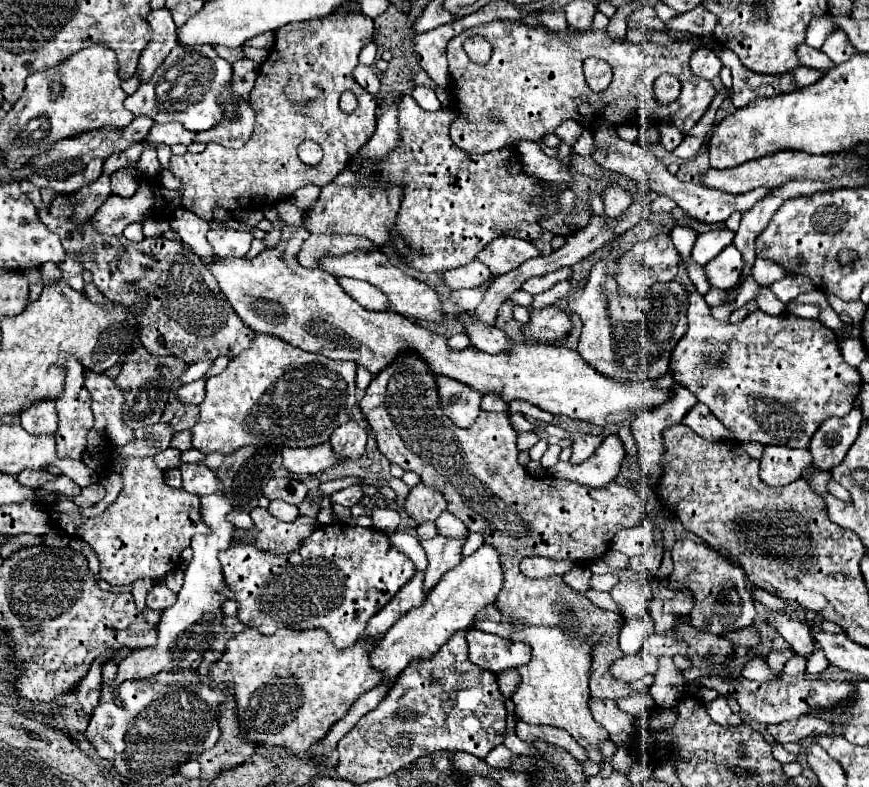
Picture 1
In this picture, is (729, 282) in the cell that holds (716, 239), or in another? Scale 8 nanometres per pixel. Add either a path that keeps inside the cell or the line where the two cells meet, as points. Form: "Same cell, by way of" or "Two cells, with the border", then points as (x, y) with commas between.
Two cells, with the border (705, 267), (705, 264), (708, 264), (711, 260), (713, 260), (713, 258), (716, 258), (725, 248), (727, 248), (727, 246), (730, 246), (732, 243)

